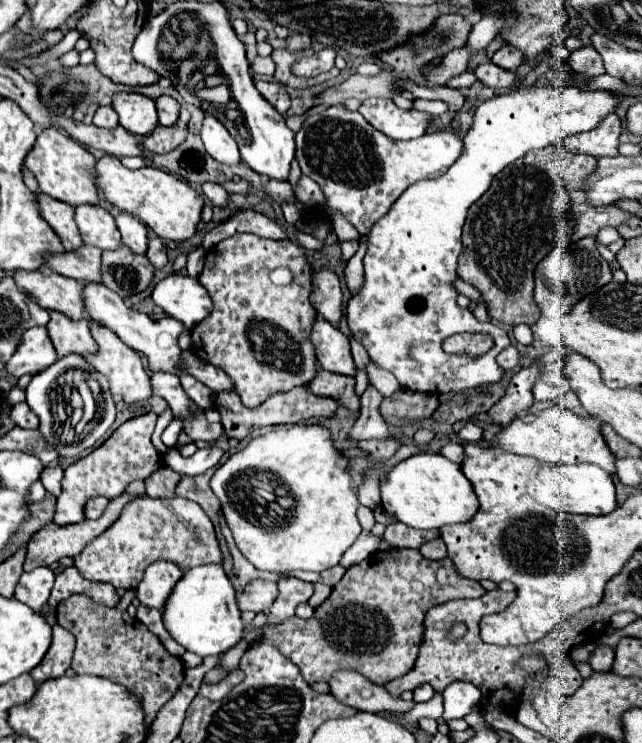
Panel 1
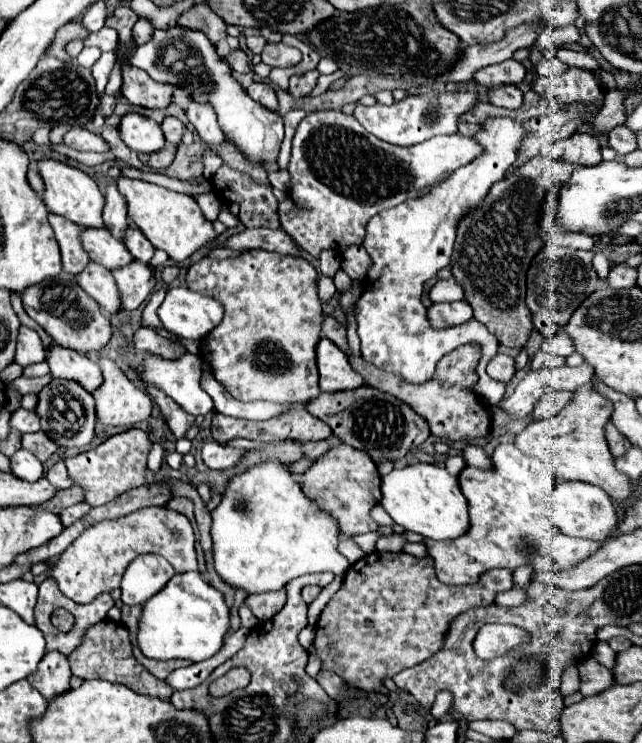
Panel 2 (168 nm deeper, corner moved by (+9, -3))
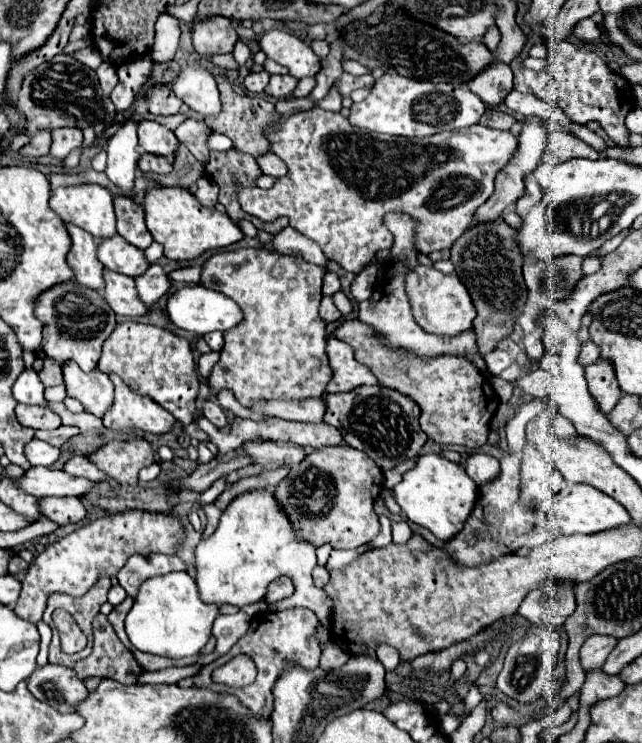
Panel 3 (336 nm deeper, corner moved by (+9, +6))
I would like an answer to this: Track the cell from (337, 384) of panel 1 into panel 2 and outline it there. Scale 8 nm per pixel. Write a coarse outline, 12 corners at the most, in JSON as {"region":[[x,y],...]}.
{"region":[[367,385],[307,411],[375,465],[429,437],[407,403]]}

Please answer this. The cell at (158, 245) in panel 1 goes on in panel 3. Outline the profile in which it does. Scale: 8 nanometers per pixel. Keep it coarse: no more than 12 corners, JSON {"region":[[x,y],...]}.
{"region":[[115,196],[117,232],[145,250],[153,238],[143,208]]}

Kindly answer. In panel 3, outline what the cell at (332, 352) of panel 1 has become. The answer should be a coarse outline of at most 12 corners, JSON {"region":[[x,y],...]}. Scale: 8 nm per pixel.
{"region":[[329,338],[333,378],[325,392],[349,392],[377,384],[373,372],[355,360],[349,344]]}

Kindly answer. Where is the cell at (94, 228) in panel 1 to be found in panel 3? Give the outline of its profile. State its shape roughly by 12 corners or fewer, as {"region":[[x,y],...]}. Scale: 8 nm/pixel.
{"region":[[113,234],[97,244],[105,268],[131,278],[149,266],[139,248]]}

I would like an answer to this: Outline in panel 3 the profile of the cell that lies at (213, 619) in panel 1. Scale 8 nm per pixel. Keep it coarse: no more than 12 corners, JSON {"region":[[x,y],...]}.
{"region":[[187,572],[151,578],[125,630],[149,654],[195,656],[217,604]]}

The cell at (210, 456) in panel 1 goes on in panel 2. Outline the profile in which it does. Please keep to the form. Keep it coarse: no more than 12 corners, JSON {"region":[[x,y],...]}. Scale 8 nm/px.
{"region":[[203,445],[203,463],[231,469],[247,455],[245,449]]}

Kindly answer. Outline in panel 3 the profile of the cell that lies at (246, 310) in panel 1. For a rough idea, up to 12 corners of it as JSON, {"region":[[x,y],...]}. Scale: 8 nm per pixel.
{"region":[[265,248],[217,252],[201,286],[243,320],[213,394],[301,400],[331,366],[325,272]]}

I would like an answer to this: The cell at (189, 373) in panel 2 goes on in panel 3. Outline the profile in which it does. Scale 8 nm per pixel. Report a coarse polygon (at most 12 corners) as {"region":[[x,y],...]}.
{"region":[[213,398],[203,400],[201,412],[217,428],[229,424]]}

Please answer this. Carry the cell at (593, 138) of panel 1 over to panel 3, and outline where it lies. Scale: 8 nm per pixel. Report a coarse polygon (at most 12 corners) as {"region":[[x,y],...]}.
{"region":[[549,132],[545,164],[599,154],[571,132]]}

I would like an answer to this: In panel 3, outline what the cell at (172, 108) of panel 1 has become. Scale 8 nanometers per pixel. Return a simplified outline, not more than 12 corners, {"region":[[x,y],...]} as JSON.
{"region":[[185,120],[175,136],[199,162],[209,160],[205,122]]}

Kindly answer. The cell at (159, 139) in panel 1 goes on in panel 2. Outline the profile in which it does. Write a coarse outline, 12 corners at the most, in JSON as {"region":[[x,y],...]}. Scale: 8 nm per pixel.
{"region":[[173,149],[139,155],[141,163],[165,169],[175,159]]}

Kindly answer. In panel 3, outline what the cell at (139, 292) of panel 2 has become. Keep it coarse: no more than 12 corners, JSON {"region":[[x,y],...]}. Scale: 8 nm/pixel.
{"region":[[149,264],[135,278],[139,298],[147,306],[169,290],[171,280],[159,264]]}

